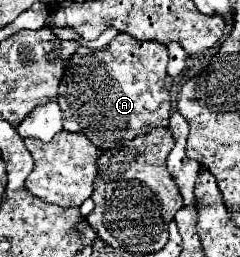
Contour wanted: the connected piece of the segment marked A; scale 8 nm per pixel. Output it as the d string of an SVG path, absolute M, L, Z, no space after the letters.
M119 33L103 51L79 47L73 53L71 61L67 63L57 95L57 103L63 111L63 125L65 125L63 129L83 133L95 147L105 151L119 147L127 139L145 135L153 127L167 127L171 115L171 97L169 91L163 87L165 77L167 77L167 47L159 45L157 41L139 41L127 33Z

